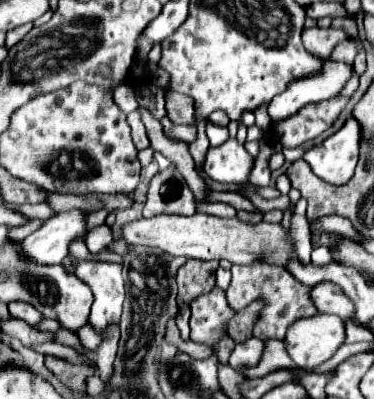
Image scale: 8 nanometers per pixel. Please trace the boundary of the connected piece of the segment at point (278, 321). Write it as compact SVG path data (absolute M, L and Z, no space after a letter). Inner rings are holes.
M255 262L249 266L233 266L231 272L233 272L233 278L231 278L231 284L227 288L229 308L241 310L255 300L263 302L263 308L259 310L259 318L253 326L253 336L259 340L267 340L267 338L283 340L285 326L295 322L299 316L309 316L309 314L317 312L317 308L311 304L311 296L309 296L311 288L299 284L283 266Z

